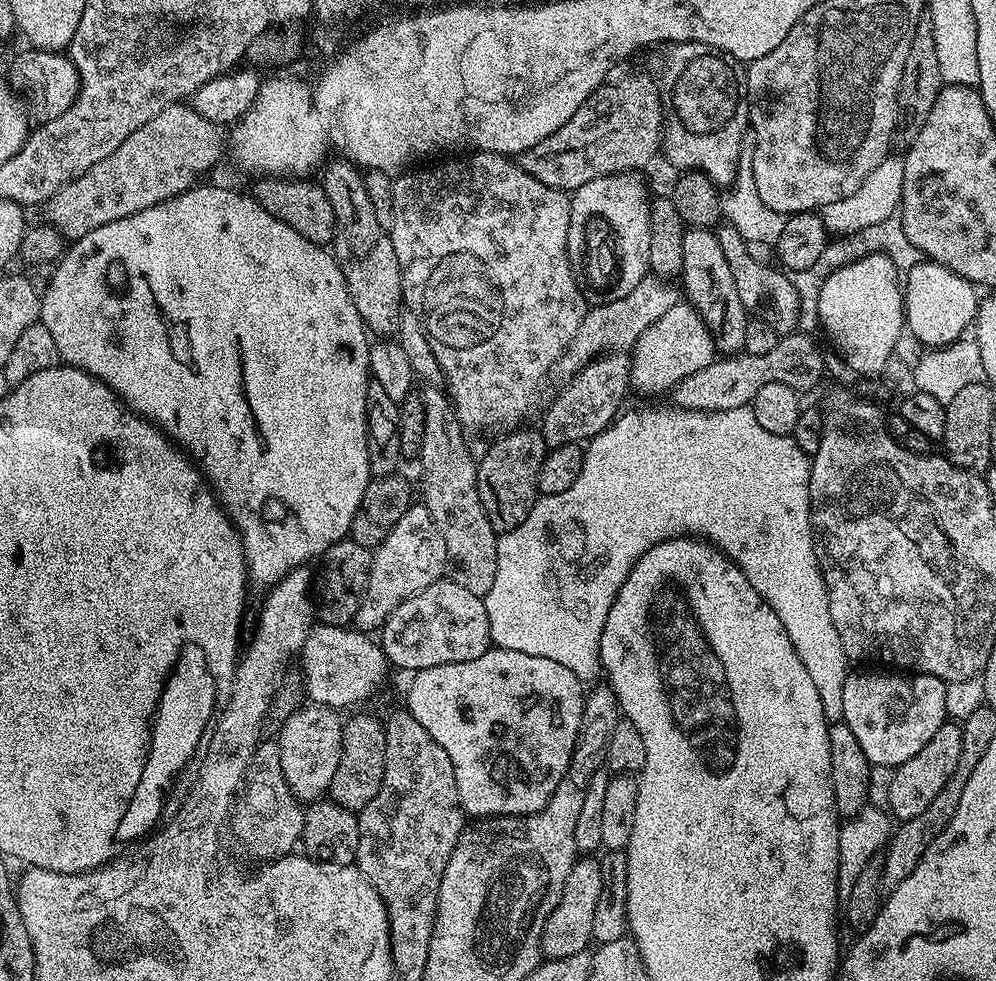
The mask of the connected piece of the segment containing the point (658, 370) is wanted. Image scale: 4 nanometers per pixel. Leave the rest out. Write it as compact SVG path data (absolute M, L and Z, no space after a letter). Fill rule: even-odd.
M681 302L670 306L670 310L666 310L666 314L662 314L652 326L642 330L630 349L630 355L631 391L641 392L644 396L656 396L659 392L669 393L680 380L710 366L718 353L708 323L692 309L691 304Z

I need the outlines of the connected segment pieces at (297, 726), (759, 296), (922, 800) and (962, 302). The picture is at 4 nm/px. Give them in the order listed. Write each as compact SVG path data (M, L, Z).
M308 704L283 719L281 725L276 741L285 782L301 802L321 799L328 791L330 779L334 778L338 758L341 756L341 715L324 705Z
M721 223L715 229L715 233L718 246L722 246L722 255L730 265L730 275L738 289L738 298L742 298L742 306L749 317L766 322L766 326L771 326L777 334L795 333L800 322L800 299L798 290L794 290L792 276L785 274L779 267L750 258L750 254L746 254L748 242L732 224Z
M946 722L940 727L938 734L934 734L934 738L930 738L930 742L926 742L926 746L918 750L918 754L914 754L914 758L896 765L889 775L893 776L888 780L887 811L900 822L918 818L918 814L922 814L922 810L926 810L926 806L934 802L934 797L942 791L942 786L946 786L950 774L954 774L954 766L958 766L958 754L962 754L960 724Z
M920 260L904 276L905 325L909 333L928 348L941 348L953 344L966 328L973 325L979 305L975 285L948 270L940 263Z

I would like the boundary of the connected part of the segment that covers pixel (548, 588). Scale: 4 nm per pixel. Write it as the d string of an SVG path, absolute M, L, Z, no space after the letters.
M677 406L656 408L653 412L628 412L616 417L612 425L602 430L597 436L587 441L584 448L584 461L578 478L562 494L540 496L536 504L526 514L526 522L514 526L514 530L499 533L496 542L496 569L494 583L483 596L486 606L486 618L490 626L490 638L497 648L518 650L522 654L534 654L538 658L550 658L550 662L559 662L566 666L582 682L588 682L595 672L601 671L600 639L602 630L608 625L610 606L614 606L614 598L618 590L622 590L622 582L630 574L632 567L654 546L674 539L675 536L695 536L703 538L709 544L720 549L728 559L733 560L746 574L750 586L758 590L758 594L778 614L778 622L786 630L798 658L802 658L802 666L806 666L806 674L818 689L818 698L822 698L822 714L829 724L839 724L844 719L842 714L842 686L850 675L850 661L842 646L842 638L838 638L838 630L834 630L834 621L830 619L828 599L826 598L826 582L822 578L822 570L818 566L818 558L814 550L812 523L810 522L810 470L812 461L791 436L770 434L754 418L751 407L722 410L721 412L688 411Z

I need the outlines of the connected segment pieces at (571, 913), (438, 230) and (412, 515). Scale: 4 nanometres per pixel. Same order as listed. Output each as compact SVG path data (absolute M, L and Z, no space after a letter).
M581 855L572 863L570 874L566 874L566 882L562 886L562 898L546 918L546 926L542 926L540 950L547 959L579 956L587 944L593 943L594 909L598 907L603 881L600 861L595 855Z
M473 151L473 152L472 152L472 153L471 153L471 154L464 154L464 155L461 155L461 156L464 156L464 157L462 157L462 158L461 158L461 160L448 160L448 161L446 161L446 162L445 162L445 164L436 164L436 165L434 165L434 166L433 166L433 168L420 168L420 169L418 169L418 170L417 170L417 172L412 172L412 171L413 171L413 170L408 170L408 171L405 171L405 172L404 172L404 173L403 173L403 174L400 174L400 175L397 175L397 176L396 176L396 177L395 177L395 179L393 179L393 182L392 182L392 227L391 227L391 229L390 229L390 235L391 235L391 238L392 238L392 245L393 245L393 246L394 246L394 254L395 254L395 255L396 255L396 257L397 257L397 258L398 258L398 266L399 266L399 267L400 267L400 285L401 285L401 286L402 286L402 290L403 290L403 291L404 291L404 295L403 295L403 297L402 297L402 300L403 300L403 303L404 303L404 304L405 304L405 305L406 305L406 308L407 308L407 311L409 311L409 312L413 312L413 314L414 314L414 315L416 315L416 316L417 316L417 318L418 318L418 322L420 322L420 323L421 323L421 326L422 326L422 327L423 327L423 328L424 328L424 332L425 332L425 336L426 336L426 338L427 338L427 339L428 339L428 342L429 342L429 346L430 346L430 349L431 349L431 350L432 350L432 351L433 351L433 354L435 354L435 356L436 356L436 358L437 358L437 362L438 362L438 366L439 366L439 367L440 367L440 370L441 370L441 374L442 374L442 376L443 376L443 379L442 379L442 380L443 380L443 383L444 383L444 384L446 384L446 383L448 383L448 384L449 384L449 388L446 388L446 392L447 392L447 395L448 395L448 396L449 396L449 397L450 397L450 404L451 404L451 407L452 407L452 408L453 408L453 409L454 409L454 412L455 412L455 415L456 415L456 412L457 412L457 414L458 414L458 415L460 415L460 424L461 424L461 426L462 426L462 427L464 427L464 428L473 428L473 430L474 430L474 431L476 431L476 432L480 432L480 431L482 431L482 430L483 430L483 428L496 428L496 427L498 427L498 426L499 426L499 424L508 424L508 423L509 423L509 424L508 424L508 425L511 425L511 424L512 424L512 423L513 423L513 422L516 422L516 421L512 421L512 422L511 422L511 420L516 420L516 419L518 419L518 418L519 418L519 416L520 416L520 415L522 415L522 414L523 414L523 412L524 412L524 411L526 411L526 410L527 410L527 408L528 408L528 407L530 407L530 406L531 406L531 404L532 404L532 403L534 403L534 402L535 402L535 400L536 400L536 395L538 395L538 394L539 394L539 392L540 392L540 387L542 387L542 386L543 386L543 384L544 384L544 379L546 379L546 378L547 378L547 376L548 376L548 372L549 372L549 376L550 376L550 373L551 373L551 372L552 372L552 371L553 371L553 369L555 369L555 366L556 366L556 363L557 363L557 362L558 362L558 358L559 358L559 357L560 357L560 355L562 355L562 354L563 354L563 352L564 352L564 351L565 351L565 350L566 350L566 346L570 346L570 338L574 338L574 334L575 334L575 333L576 333L576 331L577 331L577 330L578 330L578 326L582 326L582 318L583 318L583 317L584 317L584 316L585 316L585 315L586 315L586 314L587 314L587 312L588 312L588 309L589 309L589 307L590 307L590 304L589 304L589 301L587 301L587 302L586 302L586 301L584 301L584 296L583 296L583 294L582 294L582 293L580 293L580 288L579 288L579 286L578 286L578 285L576 285L576 280L575 280L575 278L574 278L574 277L572 277L572 268L574 268L574 264L573 264L573 261L571 261L571 260L569 260L569 258L568 258L568 254L567 254L567 230L568 230L568 229L569 229L569 227L570 227L570 208L571 208L571 206L570 206L570 204L569 204L569 197L568 197L568 196L567 196L567 195L565 195L565 193L562 193L562 192L559 192L559 191L558 191L558 190L554 190L554 189L553 189L553 188L551 188L551 187L550 187L550 186L546 186L546 185L545 185L545 184L543 184L543 183L542 183L542 182L538 182L538 178L534 178L534 177L533 177L533 176L531 176L531 175L530 175L530 174L526 174L526 170L522 170L522 169L521 169L521 168L520 168L520 165L519 165L519 163L517 163L517 161L516 161L516 160L515 160L515 159L512 159L512 158L509 158L509 157L507 157L507 156L500 156L500 155L498 155L498 153L496 153L496 152L477 152L477 151Z
M423 506L408 508L406 514L398 518L398 526L394 526L394 530L390 530L388 537L372 552L368 585L356 611L355 627L361 632L375 633L378 621L385 620L398 605L445 575L445 562L446 542L442 542L442 534L438 526L434 526L434 518Z

